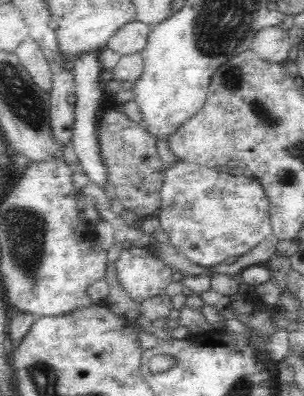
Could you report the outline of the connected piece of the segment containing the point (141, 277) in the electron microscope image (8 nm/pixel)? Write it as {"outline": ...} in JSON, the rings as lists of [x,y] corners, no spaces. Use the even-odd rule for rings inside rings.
{"outline":[[[146,247],[123,249],[114,262],[115,280],[121,290],[137,302],[165,293],[174,273]]]}

